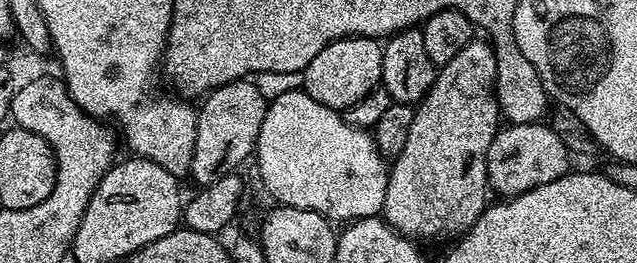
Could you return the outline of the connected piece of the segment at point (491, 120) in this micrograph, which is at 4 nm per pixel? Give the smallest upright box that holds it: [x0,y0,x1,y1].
[381,39,501,243]

